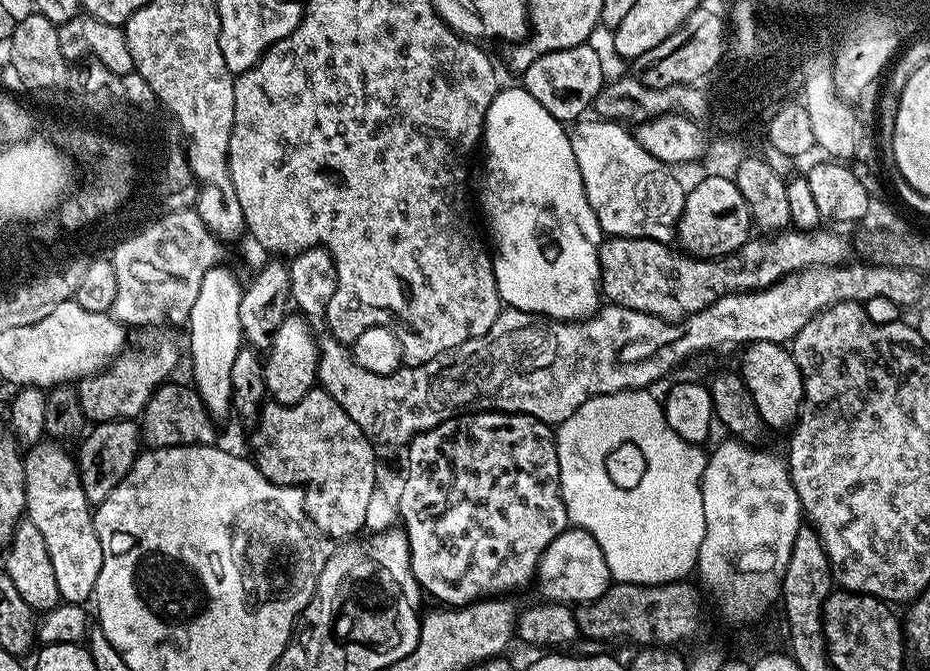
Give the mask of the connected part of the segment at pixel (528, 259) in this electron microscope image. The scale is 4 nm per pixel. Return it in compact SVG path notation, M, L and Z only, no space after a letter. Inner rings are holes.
M501 87L497 91L496 97L490 102L490 110L486 110L484 119L484 131L482 133L482 148L488 151L488 176L484 180L484 193L480 196L480 204L484 207L484 216L488 219L488 224L492 227L492 240L496 243L496 252L492 256L492 269L494 278L498 286L498 294L501 301L509 308L526 310L537 316L546 316L553 320L582 320L597 311L602 304L602 287L600 285L600 245L602 243L602 233L600 223L586 198L586 190L582 182L582 174L578 170L578 162L574 158L572 141L569 133L564 132L565 125L561 121L555 120L539 104L536 99L529 94L524 87L516 88Z

